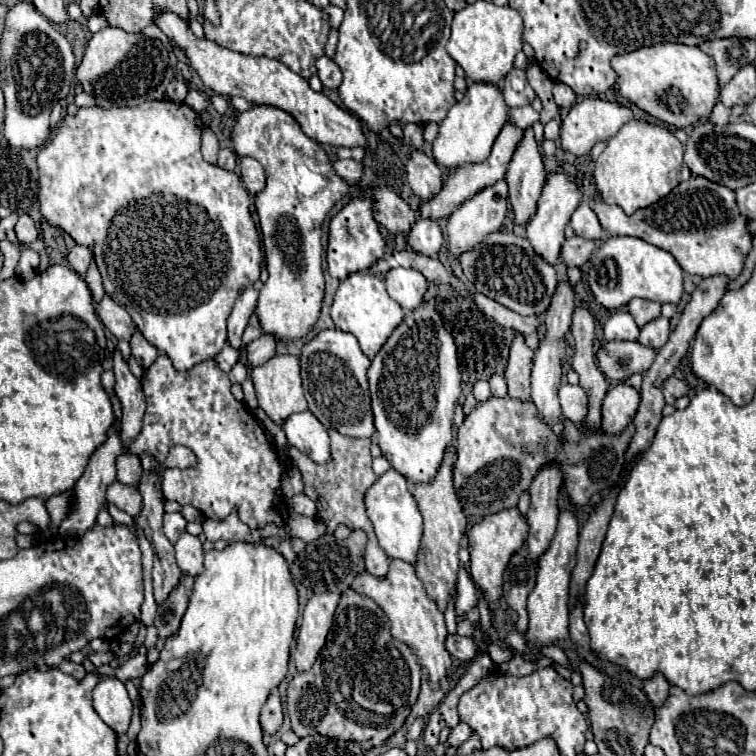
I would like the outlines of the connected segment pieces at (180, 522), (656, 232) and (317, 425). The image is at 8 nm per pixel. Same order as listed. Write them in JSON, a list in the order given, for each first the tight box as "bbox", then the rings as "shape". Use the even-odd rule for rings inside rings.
[{"bbox":[163,512,185,544],"shape":[[[173,512],[173,514],[165,514],[163,516],[163,532],[167,536],[167,540],[171,544],[177,542],[177,538],[181,536],[181,532],[185,530],[185,518],[179,514],[179,512]]]},{"bbox":[591,176,751,280],"shape":[[[695,176],[679,184],[653,206],[637,210],[633,216],[627,216],[619,206],[607,204],[601,198],[595,198],[591,208],[611,236],[637,236],[673,254],[677,264],[691,276],[707,278],[725,274],[729,280],[735,280],[743,270],[747,252],[751,250],[751,236],[745,232],[747,220],[737,212],[733,190]]]},{"bbox":[281,410,329,464],"shape":[[[309,410],[291,414],[289,418],[285,418],[281,428],[287,436],[287,442],[305,456],[309,456],[313,462],[325,464],[329,460],[327,430]]]}]

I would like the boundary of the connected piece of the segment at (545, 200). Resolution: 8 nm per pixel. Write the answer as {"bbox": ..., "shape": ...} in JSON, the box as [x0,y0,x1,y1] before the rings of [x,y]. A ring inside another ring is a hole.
{"bbox":[525,172,581,264],"shape":[[[561,172],[549,174],[549,178],[543,186],[543,194],[537,202],[537,210],[531,216],[531,220],[525,224],[527,240],[531,242],[535,254],[539,254],[545,262],[549,262],[549,264],[557,262],[559,252],[561,252],[561,244],[565,240],[565,236],[563,236],[565,224],[569,222],[573,210],[579,206],[579,200],[581,200],[581,192],[579,192],[577,182],[573,182],[567,174],[561,174]]]}

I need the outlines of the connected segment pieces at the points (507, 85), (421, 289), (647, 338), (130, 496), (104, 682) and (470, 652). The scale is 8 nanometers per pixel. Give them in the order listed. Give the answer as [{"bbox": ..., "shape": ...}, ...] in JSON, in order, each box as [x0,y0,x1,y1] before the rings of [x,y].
[{"bbox":[503,68,535,106],"shape":[[[513,68],[503,80],[503,96],[505,96],[505,102],[511,106],[527,106],[535,98],[535,92],[527,82],[525,72],[527,70]]]},{"bbox":[385,268,427,310],"shape":[[[393,268],[385,276],[389,296],[399,302],[403,310],[413,310],[421,304],[427,290],[427,280],[413,268]]]},{"bbox":[639,316,669,350],"shape":[[[659,316],[659,318],[651,320],[647,326],[641,328],[639,342],[645,344],[645,346],[651,346],[655,350],[659,350],[667,342],[667,336],[669,336],[669,320],[663,318],[663,316]]]},{"bbox":[107,482,143,518],"shape":[[[113,482],[107,488],[107,502],[115,504],[119,510],[137,518],[143,508],[143,498],[135,486],[125,486],[121,482]]]},{"bbox":[93,676,131,734],"shape":[[[105,676],[93,690],[93,708],[99,718],[117,734],[125,734],[131,720],[131,700],[121,680]]]},{"bbox":[445,634,477,660],"shape":[[[449,634],[447,638],[445,638],[445,648],[447,648],[447,652],[453,656],[453,658],[457,658],[457,660],[473,660],[475,658],[475,654],[477,654],[477,646],[475,646],[475,642],[471,640],[471,638],[463,638],[463,636],[459,636],[459,634]]]}]

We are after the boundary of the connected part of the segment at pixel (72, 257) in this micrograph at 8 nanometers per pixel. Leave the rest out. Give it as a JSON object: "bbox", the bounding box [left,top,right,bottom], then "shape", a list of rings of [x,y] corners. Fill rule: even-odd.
{"bbox":[67,246,91,276],"shape":[[[73,246],[73,250],[67,254],[67,262],[69,262],[69,266],[79,274],[79,276],[85,276],[85,272],[87,272],[87,268],[89,268],[89,264],[91,264],[91,252],[89,252],[89,248],[85,248],[85,246]]]}

